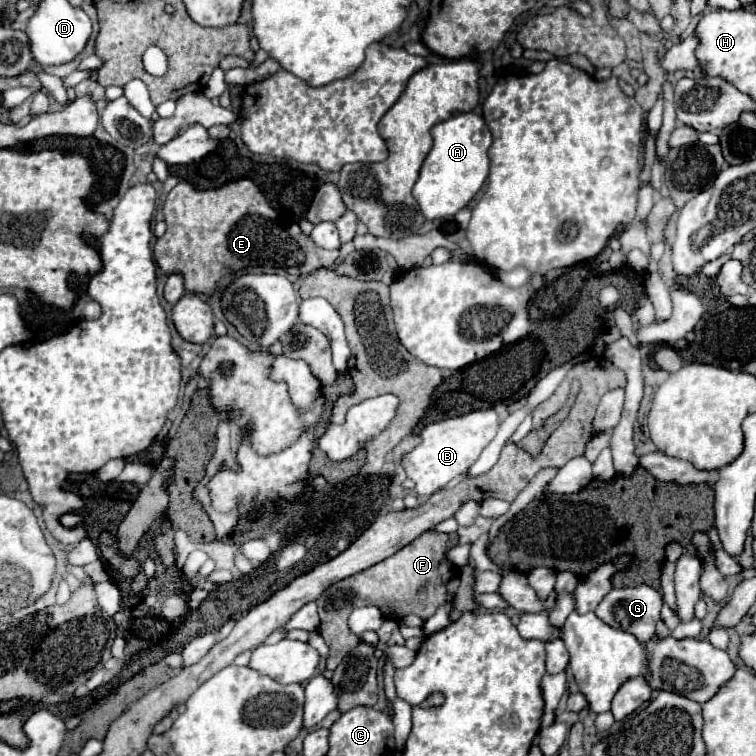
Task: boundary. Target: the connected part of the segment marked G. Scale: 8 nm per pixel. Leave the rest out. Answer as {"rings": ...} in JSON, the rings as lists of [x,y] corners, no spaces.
{"rings":[[[642,584],[636,588],[610,590],[608,596],[598,604],[596,616],[612,628],[616,628],[618,622],[624,632],[634,634],[642,644],[646,644],[656,632],[660,608],[660,592]]]}

